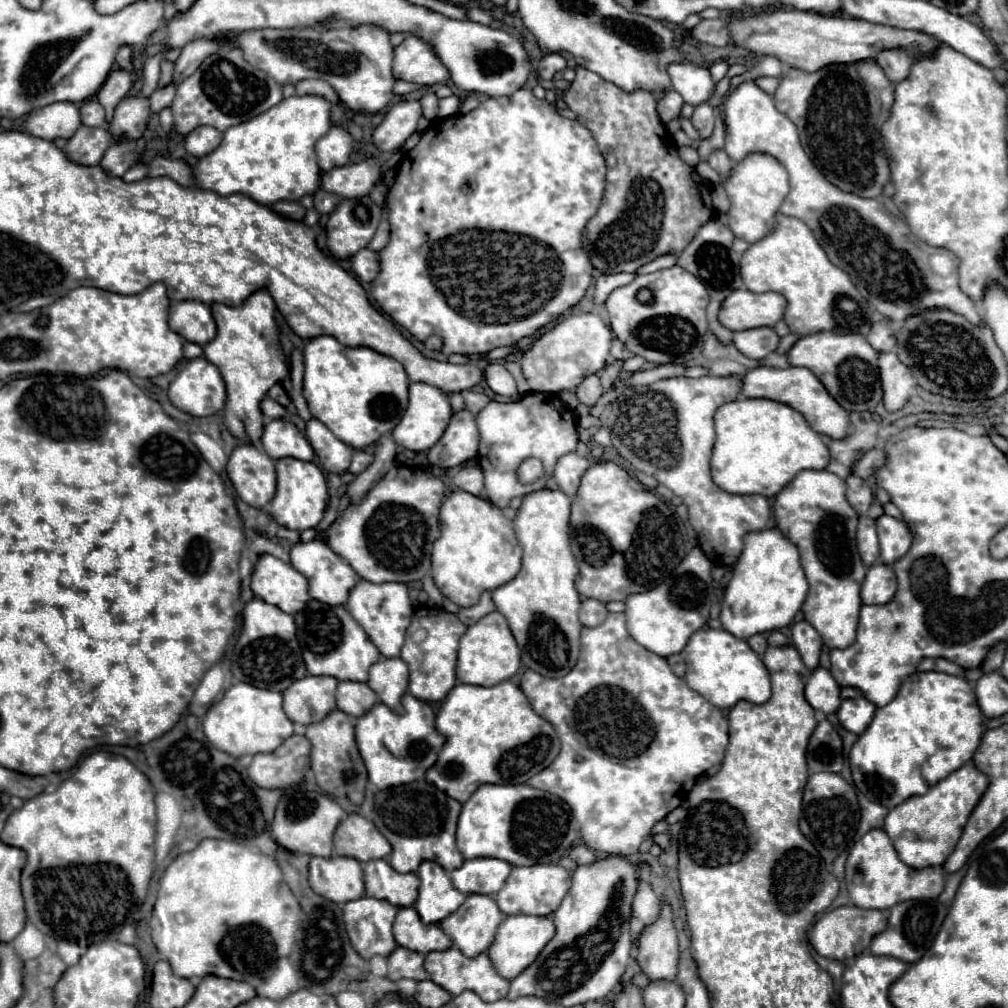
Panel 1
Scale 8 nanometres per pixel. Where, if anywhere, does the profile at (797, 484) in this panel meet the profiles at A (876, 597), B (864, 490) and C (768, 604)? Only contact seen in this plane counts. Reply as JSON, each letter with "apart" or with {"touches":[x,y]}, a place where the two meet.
{"A":{"touches":[860,586]},"B":{"touches":[847,500]},"C":{"touches":[800,562]}}

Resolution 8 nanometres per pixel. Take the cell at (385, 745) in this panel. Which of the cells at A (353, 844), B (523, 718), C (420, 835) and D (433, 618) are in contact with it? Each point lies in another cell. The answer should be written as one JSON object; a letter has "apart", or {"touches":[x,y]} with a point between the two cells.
{"A":"apart","B":{"touches":[441,748]},"C":{"touches":[399,784]},"D":{"touches":[418,698]}}

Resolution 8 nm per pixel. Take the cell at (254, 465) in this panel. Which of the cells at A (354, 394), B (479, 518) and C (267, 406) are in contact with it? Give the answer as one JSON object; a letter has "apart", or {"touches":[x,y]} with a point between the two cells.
{"A":"apart","B":"apart","C":"apart"}

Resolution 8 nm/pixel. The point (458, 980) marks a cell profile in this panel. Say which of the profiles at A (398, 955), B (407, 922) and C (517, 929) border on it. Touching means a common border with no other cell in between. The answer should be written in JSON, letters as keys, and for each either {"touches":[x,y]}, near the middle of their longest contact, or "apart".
{"A":{"touches":[424,967]},"B":{"touches":[438,949]},"C":{"touches":[495,968]}}

